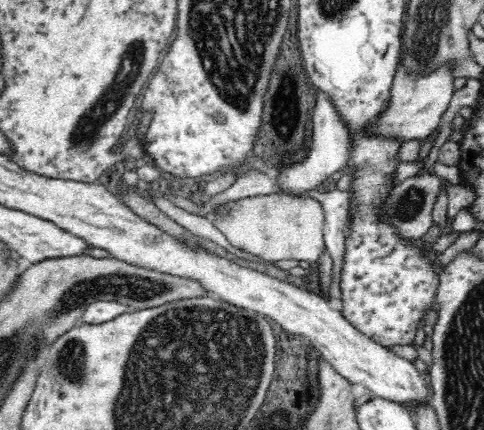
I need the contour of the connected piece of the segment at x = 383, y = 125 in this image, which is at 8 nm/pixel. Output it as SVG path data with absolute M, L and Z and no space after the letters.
M444 61L430 73L418 75L409 71L405 65L399 65L394 74L392 89L388 107L381 113L381 116L371 125L371 131L383 133L383 135L395 135L399 139L426 139L438 127L442 115L446 113L450 99L454 91L455 63Z

